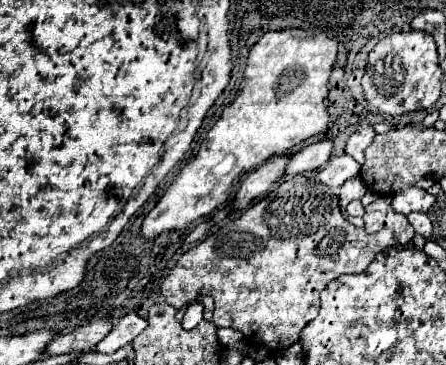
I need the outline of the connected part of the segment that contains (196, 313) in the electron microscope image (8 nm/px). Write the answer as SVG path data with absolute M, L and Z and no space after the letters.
M198 302L192 303L183 316L182 327L187 331L193 329L203 319L203 314L204 306Z

